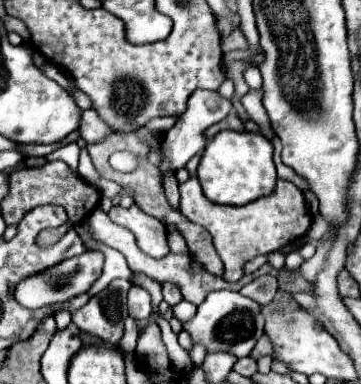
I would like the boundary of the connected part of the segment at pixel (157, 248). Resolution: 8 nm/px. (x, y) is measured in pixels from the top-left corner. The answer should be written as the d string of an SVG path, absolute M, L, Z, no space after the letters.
M113 205L107 215L111 217L113 223L127 227L135 235L137 245L143 253L147 253L155 259L161 259L169 253L165 225L159 219L143 213L137 205L131 205L129 209Z

